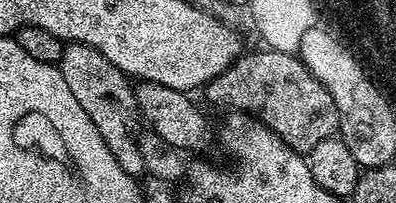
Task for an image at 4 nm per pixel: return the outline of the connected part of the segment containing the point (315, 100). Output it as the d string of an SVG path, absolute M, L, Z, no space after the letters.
M261 49L255 54L243 53L225 72L206 83L207 100L218 106L230 105L235 111L261 120L299 152L308 152L320 140L335 137L339 129L338 113L328 88L312 76L297 54Z

